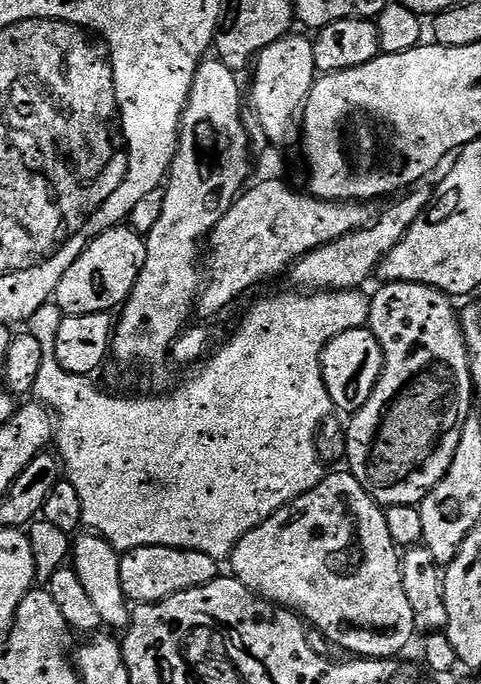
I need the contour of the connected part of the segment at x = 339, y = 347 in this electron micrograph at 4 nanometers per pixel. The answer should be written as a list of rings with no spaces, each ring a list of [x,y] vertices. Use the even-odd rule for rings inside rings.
[[[355,328],[338,334],[338,338],[328,341],[322,350],[322,378],[332,399],[333,409],[340,408],[345,414],[357,412],[370,398],[374,386],[384,369],[384,355],[378,338],[367,328]]]

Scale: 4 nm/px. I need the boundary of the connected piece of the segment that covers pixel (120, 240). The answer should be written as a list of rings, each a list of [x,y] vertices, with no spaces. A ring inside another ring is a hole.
[[[117,226],[106,230],[101,236],[93,236],[92,240],[82,254],[73,264],[67,265],[62,271],[62,282],[58,282],[54,302],[60,307],[65,316],[78,314],[98,314],[99,312],[111,313],[112,308],[119,309],[127,300],[132,288],[136,285],[138,274],[146,262],[145,237],[135,232],[130,226]]]

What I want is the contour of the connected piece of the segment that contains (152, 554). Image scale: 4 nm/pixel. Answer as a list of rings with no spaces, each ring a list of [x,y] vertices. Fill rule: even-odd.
[[[134,547],[123,553],[119,562],[121,587],[132,604],[154,604],[184,589],[205,585],[220,574],[219,561],[200,551],[172,547]]]

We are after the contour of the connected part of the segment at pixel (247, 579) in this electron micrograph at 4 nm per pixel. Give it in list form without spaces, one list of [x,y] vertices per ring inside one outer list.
[[[329,471],[324,479],[318,482],[310,491],[304,492],[298,498],[294,498],[286,506],[282,506],[266,522],[259,524],[250,534],[246,534],[234,546],[230,557],[231,575],[242,581],[250,591],[257,596],[263,596],[265,600],[281,607],[287,608],[303,618],[311,627],[319,628],[320,632],[337,649],[345,648],[345,653],[356,658],[369,660],[386,660],[399,657],[399,652],[412,640],[412,635],[417,635],[418,629],[414,622],[414,610],[410,610],[410,602],[406,599],[406,590],[402,590],[402,574],[400,573],[400,557],[398,545],[390,538],[390,529],[386,527],[385,509],[377,504],[376,499],[366,491],[362,482],[352,476],[351,471]]]

